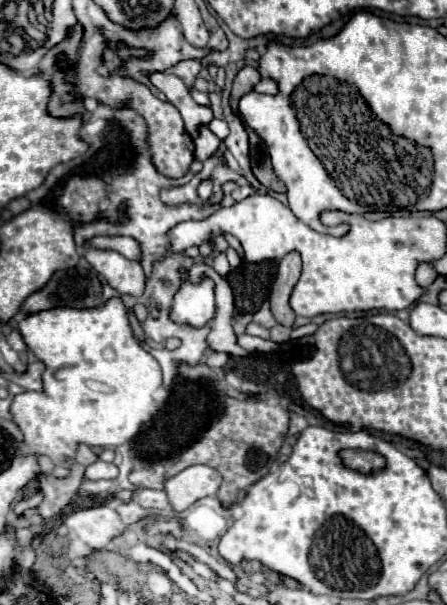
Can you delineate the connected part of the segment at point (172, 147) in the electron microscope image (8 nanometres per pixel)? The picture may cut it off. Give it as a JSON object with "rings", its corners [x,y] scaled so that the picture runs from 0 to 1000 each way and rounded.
{"rings":[[[213,53],[199,66],[181,69],[177,79],[177,93],[172,93],[172,106],[168,106],[168,139],[172,139],[172,152],[181,159],[213,159],[248,175],[271,175],[275,169],[289,169],[302,182],[311,182],[311,188],[320,188],[320,195],[333,205],[333,238],[342,248],[342,268],[351,274],[356,284],[400,294],[423,281],[423,271],[432,268],[432,228],[418,221],[405,188],[400,182],[378,172],[378,169],[360,169],[356,162],[347,162],[333,145],[324,145],[320,139],[306,139],[289,129],[271,129],[271,126],[244,126],[230,129],[217,122],[217,106],[226,99],[235,86],[235,66],[221,53]]]}

